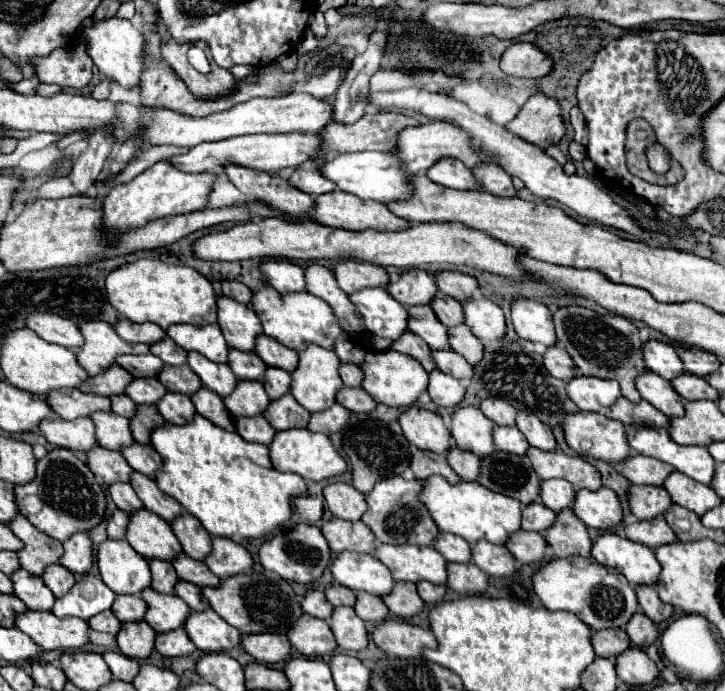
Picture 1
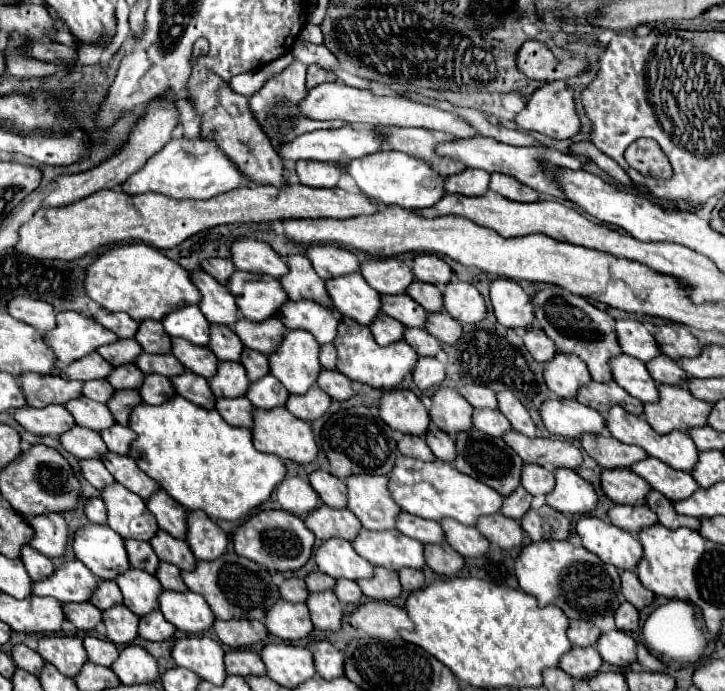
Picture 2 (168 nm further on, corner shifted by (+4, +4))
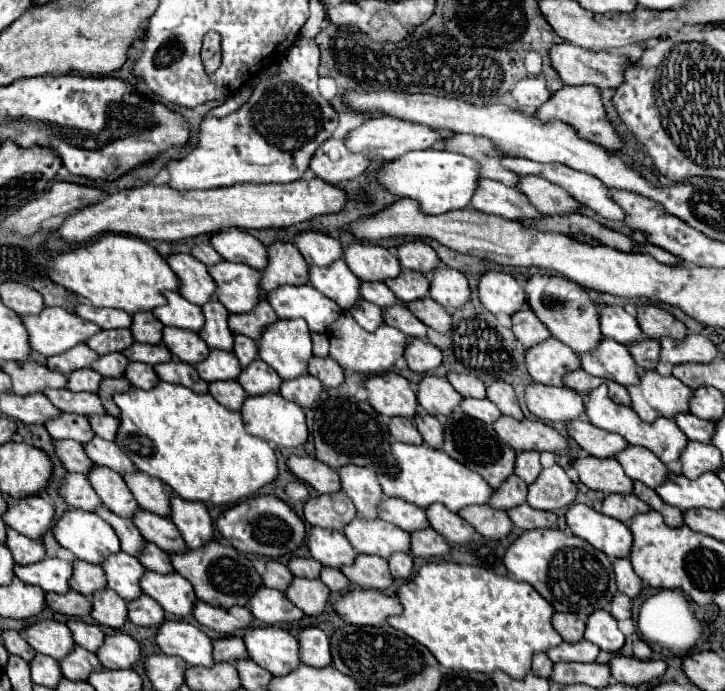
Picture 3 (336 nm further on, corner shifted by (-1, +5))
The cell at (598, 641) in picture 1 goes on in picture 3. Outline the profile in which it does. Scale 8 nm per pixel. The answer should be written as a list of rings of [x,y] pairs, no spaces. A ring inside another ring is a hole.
[[[555,612],[551,618],[553,628],[561,634],[563,640],[567,642],[579,642],[585,632],[585,622],[579,620],[575,614],[559,614]]]

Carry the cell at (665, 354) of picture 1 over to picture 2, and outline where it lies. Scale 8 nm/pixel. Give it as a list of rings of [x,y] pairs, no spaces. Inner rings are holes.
[[[630,319],[618,321],[616,331],[618,331],[618,343],[622,347],[622,353],[632,355],[642,363],[648,363],[650,359],[662,353],[654,335],[640,321],[630,321]]]

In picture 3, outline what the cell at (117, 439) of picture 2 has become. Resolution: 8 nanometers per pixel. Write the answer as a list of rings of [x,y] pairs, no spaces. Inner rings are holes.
[[[93,414],[93,416],[87,416],[87,420],[91,424],[91,430],[97,436],[101,436],[105,440],[113,440],[115,438],[115,432],[117,432],[117,426],[119,426],[117,418],[113,418],[109,414],[105,414],[105,416],[95,416]]]

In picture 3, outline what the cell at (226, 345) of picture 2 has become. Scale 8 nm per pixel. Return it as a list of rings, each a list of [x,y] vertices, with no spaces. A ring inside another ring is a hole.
[[[207,302],[201,306],[205,314],[205,324],[203,330],[199,330],[199,336],[207,342],[209,348],[219,348],[225,352],[233,350],[233,332],[227,326],[227,316],[229,312],[217,302]]]

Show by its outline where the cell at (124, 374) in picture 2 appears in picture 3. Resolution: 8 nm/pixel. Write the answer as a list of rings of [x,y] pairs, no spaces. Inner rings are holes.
[[[119,352],[119,354],[103,354],[103,356],[99,356],[91,364],[91,368],[95,368],[95,372],[99,372],[105,378],[121,378],[127,364],[129,364],[129,360]]]

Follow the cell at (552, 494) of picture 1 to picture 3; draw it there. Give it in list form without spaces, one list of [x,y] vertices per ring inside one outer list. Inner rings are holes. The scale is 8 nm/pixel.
[[[535,450],[517,452],[517,456],[515,456],[515,474],[521,480],[525,480],[527,484],[529,482],[535,482],[535,478],[539,476],[539,472],[541,472],[539,452],[535,452]]]

